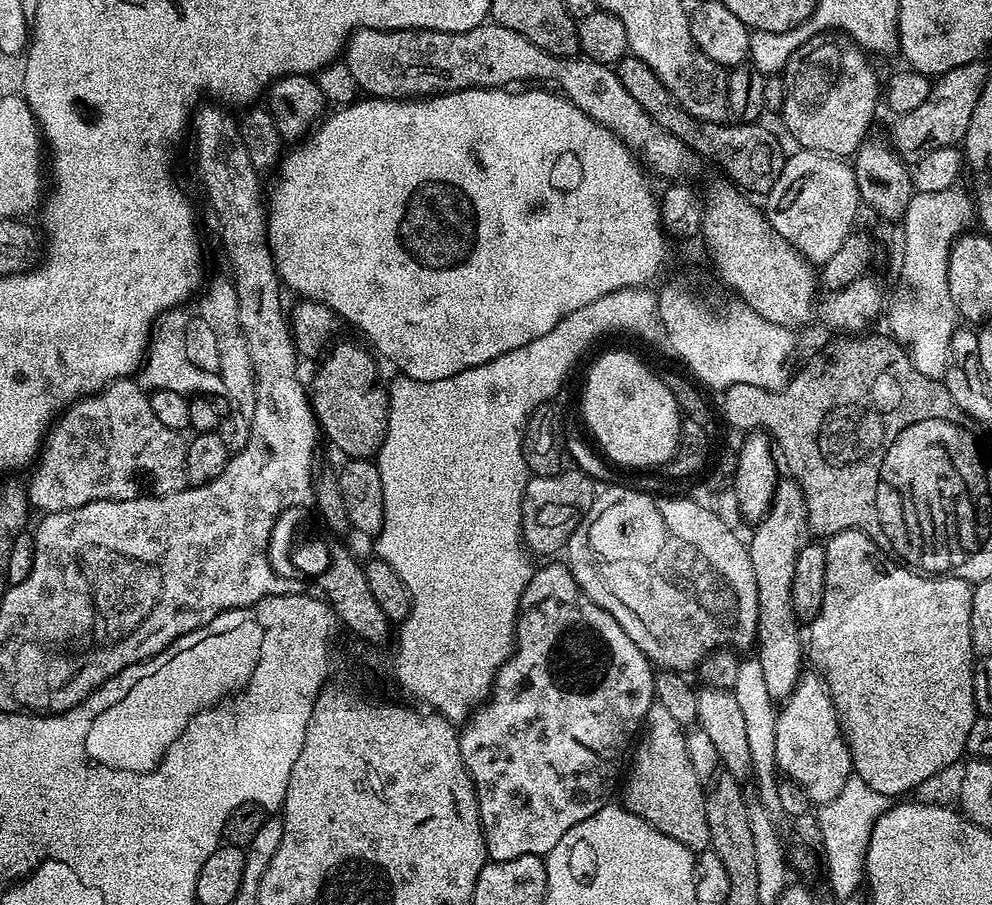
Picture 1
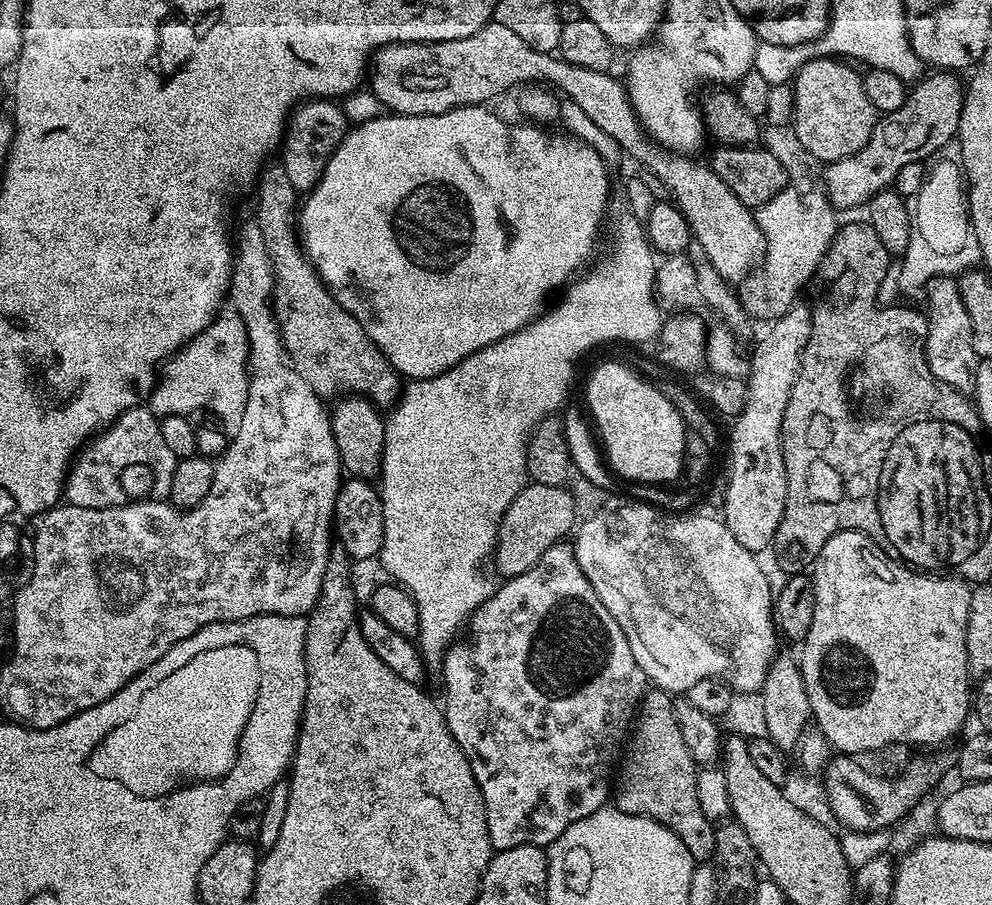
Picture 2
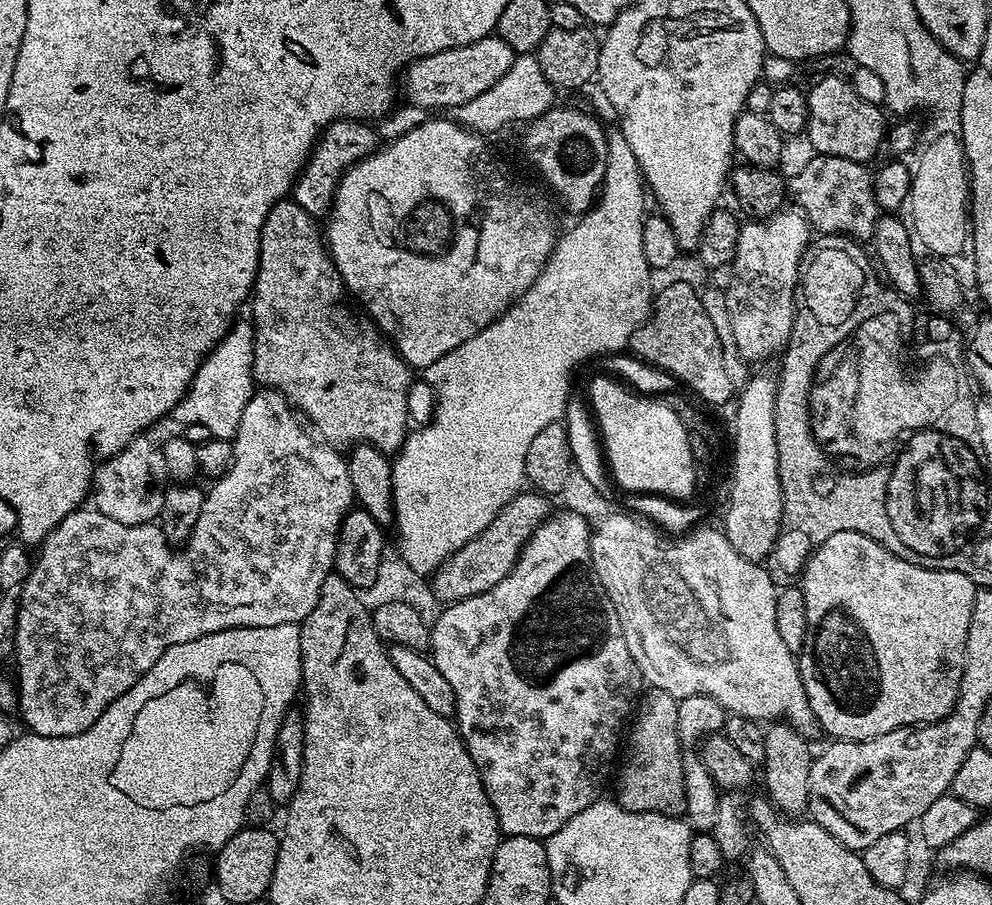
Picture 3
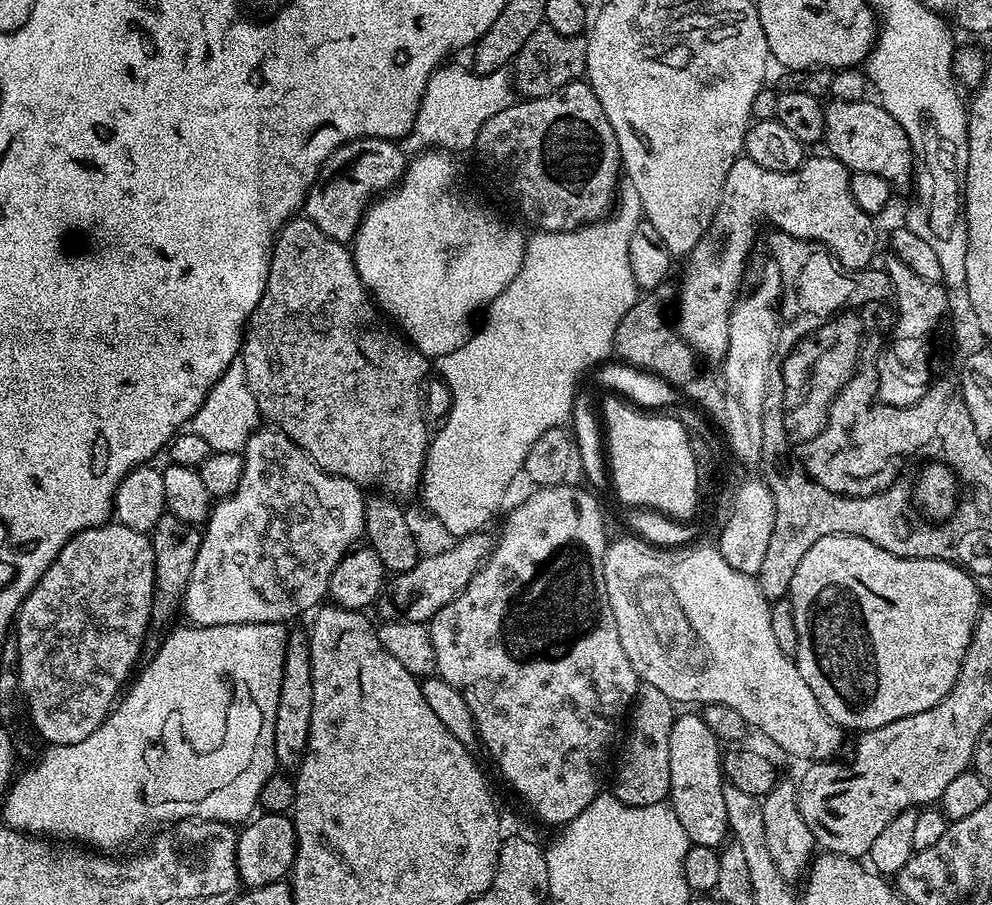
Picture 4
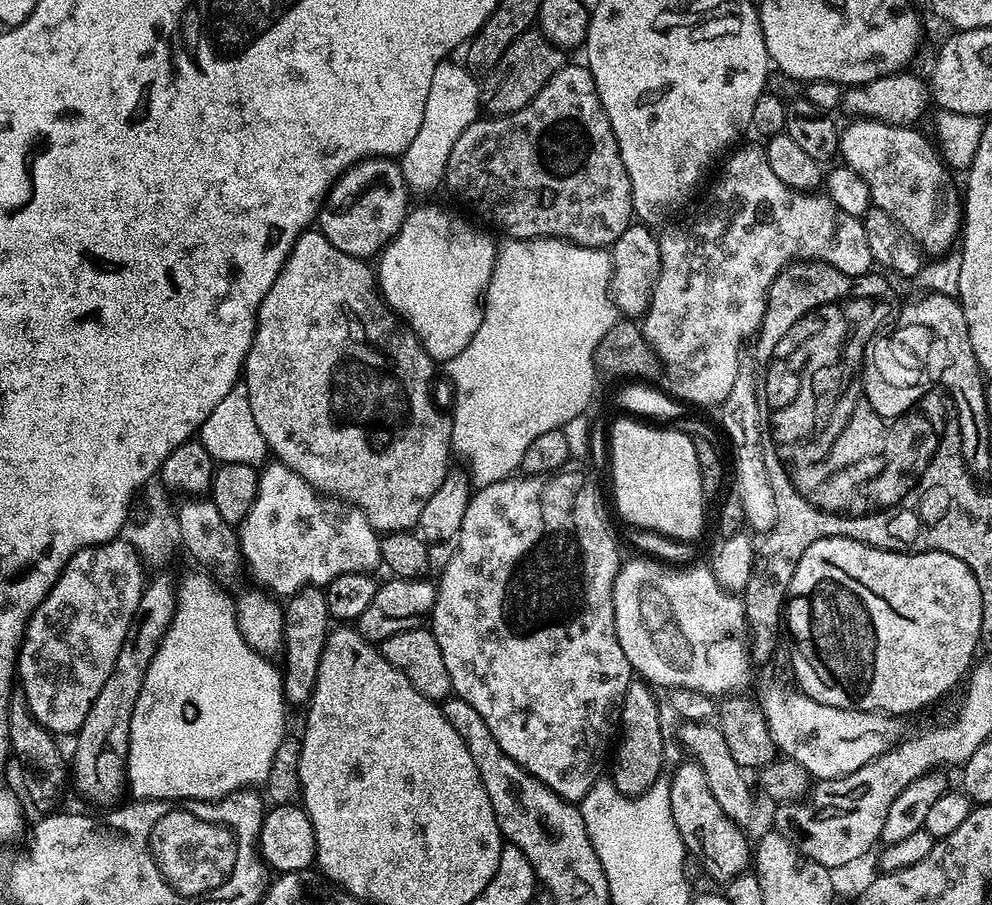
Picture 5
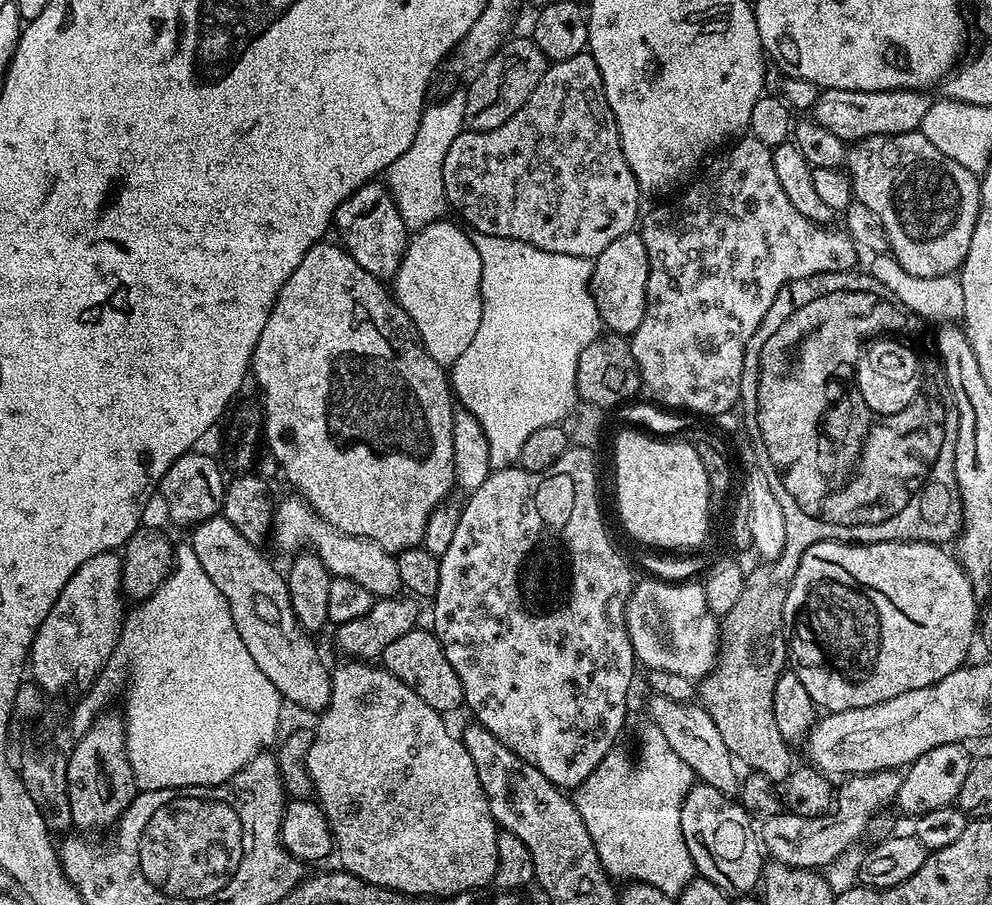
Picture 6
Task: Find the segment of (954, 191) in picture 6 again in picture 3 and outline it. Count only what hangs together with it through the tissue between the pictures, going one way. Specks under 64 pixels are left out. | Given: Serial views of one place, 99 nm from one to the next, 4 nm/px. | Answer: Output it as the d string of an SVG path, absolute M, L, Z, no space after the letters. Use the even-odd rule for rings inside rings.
M840 76L822 77L812 89L810 87L807 89L806 95L808 97L806 140L812 143L811 151L821 156L850 158L859 164L868 164L876 152L876 147L879 144L881 147L886 140L885 113L881 105L862 102L862 98L854 94L851 83Z

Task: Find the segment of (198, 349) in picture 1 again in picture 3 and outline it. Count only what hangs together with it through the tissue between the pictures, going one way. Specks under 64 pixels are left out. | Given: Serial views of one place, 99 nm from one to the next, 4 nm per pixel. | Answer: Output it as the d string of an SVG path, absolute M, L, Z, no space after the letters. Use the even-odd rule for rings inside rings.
M240 318L233 323L217 343L216 347L204 357L198 366L194 378L188 383L186 394L172 407L171 419L176 419L180 426L197 424L206 426L210 434L217 440L235 440L238 422L242 422L242 410L246 410L246 402L250 402L254 391L254 377L252 374L252 326L247 319Z

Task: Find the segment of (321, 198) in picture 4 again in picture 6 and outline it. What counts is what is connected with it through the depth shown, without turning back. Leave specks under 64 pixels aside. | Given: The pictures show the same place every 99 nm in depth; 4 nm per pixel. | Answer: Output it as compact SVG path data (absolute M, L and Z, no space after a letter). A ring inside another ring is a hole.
M369 182L354 190L338 206L334 217L335 231L340 231L339 243L370 274L380 281L388 282L395 277L404 261L404 252L408 248L410 230L404 225L402 214L394 202L387 183Z

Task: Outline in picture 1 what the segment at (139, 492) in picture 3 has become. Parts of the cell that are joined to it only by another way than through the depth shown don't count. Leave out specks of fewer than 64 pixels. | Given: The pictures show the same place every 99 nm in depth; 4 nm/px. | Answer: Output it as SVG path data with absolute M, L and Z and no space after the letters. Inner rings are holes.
M125 378L122 380L113 380L107 388L93 392L91 396L86 396L82 400L77 400L76 403L64 409L59 413L58 419L53 423L48 430L48 435L44 437L44 446L40 450L40 455L35 461L34 467L31 469L32 477L28 480L28 488L26 487L26 495L29 505L33 509L36 508L40 514L49 512L65 512L66 510L74 510L78 506L86 506L90 502L98 502L99 500L133 500L141 491L139 476L145 472L152 479L151 491L156 494L165 492L178 492L185 487L188 475L186 474L186 440L183 435L174 430L170 430L170 426L158 418L158 414L154 414L154 406L150 406L148 401L149 393L141 388L135 379Z

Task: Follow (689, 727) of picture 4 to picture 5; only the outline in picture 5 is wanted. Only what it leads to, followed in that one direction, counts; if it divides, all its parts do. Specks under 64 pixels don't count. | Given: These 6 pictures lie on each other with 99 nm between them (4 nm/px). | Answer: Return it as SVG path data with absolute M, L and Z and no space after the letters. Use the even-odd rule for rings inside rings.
M691 758L685 761L670 776L670 810L674 814L674 826L678 826L685 849L697 856L713 881L730 881L749 871L754 860L753 845L750 840L748 844L748 836L744 833L747 831L734 823L722 806L718 806L714 790L710 790L710 782L706 782L706 770Z

